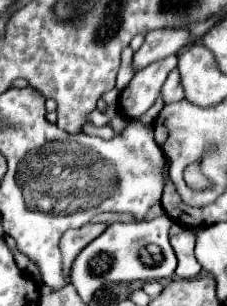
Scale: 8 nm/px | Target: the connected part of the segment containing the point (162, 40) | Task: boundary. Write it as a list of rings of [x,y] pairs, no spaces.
[[[159,29],[147,33],[145,43],[133,55],[133,71],[141,71],[153,61],[165,59],[169,55],[177,55],[185,45],[191,45],[193,39],[189,29]]]

